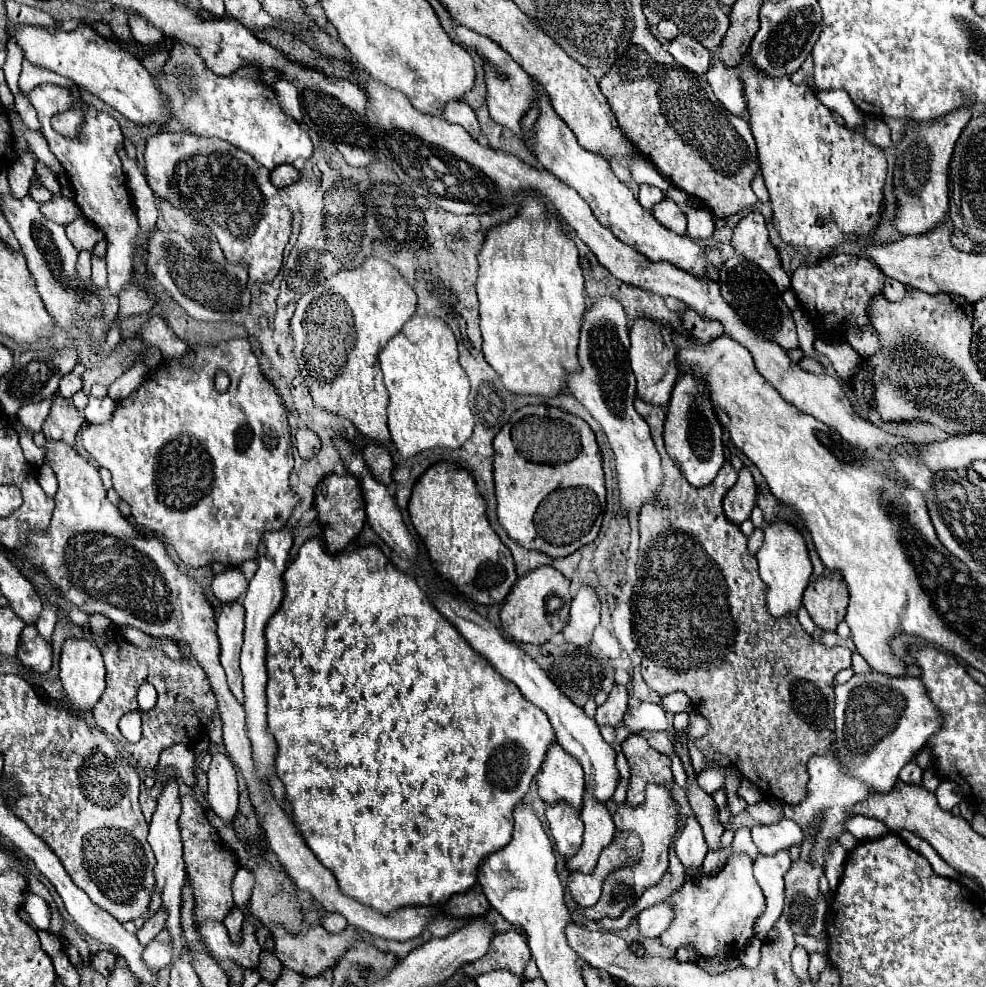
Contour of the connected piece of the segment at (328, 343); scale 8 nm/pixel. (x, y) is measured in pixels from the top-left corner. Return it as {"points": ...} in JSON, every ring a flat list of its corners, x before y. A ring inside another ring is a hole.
{"points":[[370,256,358,268,338,270,336,274,316,284,298,300,292,318,292,334,296,344,294,354,298,364,302,366,302,374,306,376,314,402,320,404,324,410,352,420,352,424,362,434,370,436,378,444,386,444,390,440,390,432,386,426,388,392,384,388,378,354,388,344,388,340,398,334,402,326,414,316,416,302,416,292,408,284,408,280,388,262]]}

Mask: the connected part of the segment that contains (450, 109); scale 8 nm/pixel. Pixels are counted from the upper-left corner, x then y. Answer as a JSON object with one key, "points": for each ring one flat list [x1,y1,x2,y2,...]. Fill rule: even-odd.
{"points":[[464,100,446,102,446,106,442,110,442,118,452,124,460,124,472,138,478,138,478,134,480,134,480,124,476,120,476,114]]}

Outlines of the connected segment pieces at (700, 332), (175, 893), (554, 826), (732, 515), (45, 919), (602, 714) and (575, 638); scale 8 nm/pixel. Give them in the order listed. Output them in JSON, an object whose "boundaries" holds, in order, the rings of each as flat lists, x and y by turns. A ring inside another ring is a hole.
{"boundaries":[[[686,308,682,312,678,312,682,316,682,322,684,326,694,332,702,342,710,342,714,338,720,338,724,334,724,326,718,322,718,320,708,320,708,318,702,318,700,314,696,314,694,310]],[[170,778,164,788,162,794,158,796,158,806,156,812,150,820,150,834,148,834,148,844,152,846,154,854,156,854,156,886,162,890,162,904,168,910,168,920,166,920,166,930,170,930,172,936,172,944,174,944,174,958,180,958,184,948,182,942,182,926,180,926,180,892,184,886,184,878,186,878,186,864,182,858,182,840,180,840,180,826,178,826,178,818,182,812,182,804,180,804,180,794,178,794,178,782,174,778]],[[556,802,546,808,546,818,550,822,552,836,556,840,558,852,564,858,572,858,582,844,584,824,580,820,580,812,566,802]],[[742,466,742,470,738,472,738,482,724,496,724,512,732,522,742,524,744,520,750,518,754,506,756,506,756,484,750,470]],[[28,892,26,894,26,900,24,900,24,910,26,914,30,916,30,920,36,924,38,930,44,930,44,932,52,932,50,930,50,906,46,904,44,898]],[[614,684,608,700,602,706,598,706,598,712,596,712,598,726,604,726,604,724,618,726,622,722,626,708,628,708,628,690,624,684]],[[582,584,572,598,570,622,564,628,564,636,568,642,576,646,588,646,592,640,594,628,600,624,600,598,596,588,590,584]]]}

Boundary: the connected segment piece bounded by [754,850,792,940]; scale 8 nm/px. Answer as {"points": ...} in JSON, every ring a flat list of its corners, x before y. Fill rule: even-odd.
{"points":[[780,850,772,856,758,856,754,860,754,876,766,896,766,910,754,924,754,932,760,940,764,940,766,932,774,926,774,922,782,914,784,906,784,874,792,866,788,850]]}

